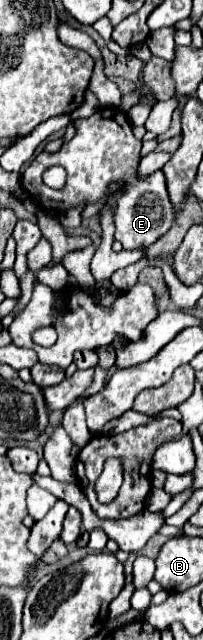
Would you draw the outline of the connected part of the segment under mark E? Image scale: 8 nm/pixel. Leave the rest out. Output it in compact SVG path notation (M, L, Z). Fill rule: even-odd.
M101 107L91 117L75 119L75 131L78 131L78 134L71 141L63 143L57 153L43 151L31 161L31 165L23 173L23 189L37 199L41 209L51 213L65 213L67 209L77 205L105 201L103 207L111 207L113 213L115 239L123 245L123 249L133 251L153 245L161 235L171 229L175 221L175 211L167 197L165 177L161 169L147 177L139 177L141 141L133 135L121 135L122 131L131 131L131 123L125 111ZM53 165L61 165L67 171L67 183L63 189L51 189L43 183L43 173ZM111 183L119 183L119 189L109 193Z

